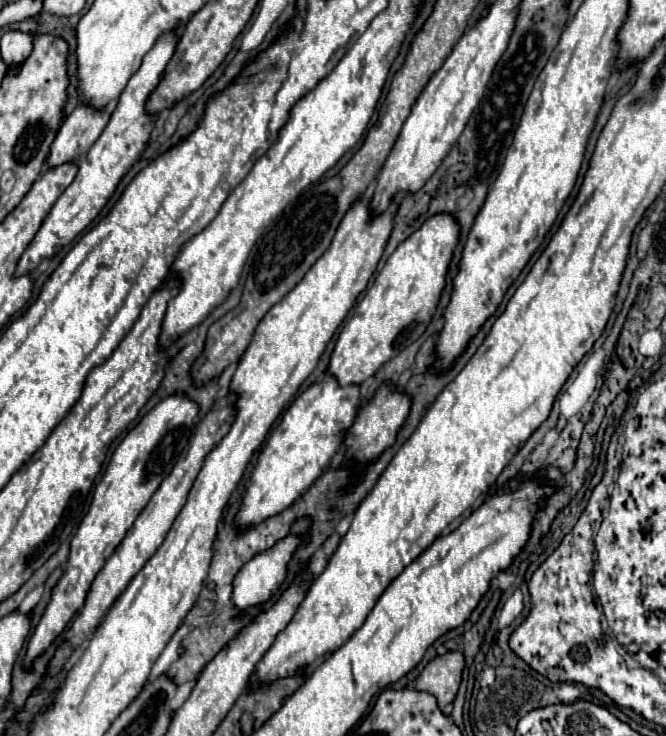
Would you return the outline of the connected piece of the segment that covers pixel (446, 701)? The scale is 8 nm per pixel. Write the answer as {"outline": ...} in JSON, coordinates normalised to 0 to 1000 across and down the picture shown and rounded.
{"outline":[[[674,885],[668,890],[659,890],[629,917],[626,936],[650,942],[659,952],[659,961],[668,969],[677,969],[680,952],[692,931],[695,909],[698,893],[692,890],[692,885]]]}

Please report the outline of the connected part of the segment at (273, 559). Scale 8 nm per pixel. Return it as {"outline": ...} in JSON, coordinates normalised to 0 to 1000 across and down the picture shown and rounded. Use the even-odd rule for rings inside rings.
{"outline":[[[440,727],[440,732],[422,732],[422,738],[416,738],[416,743],[410,743],[410,749],[392,749],[392,754],[386,754],[386,760],[374,760],[374,765],[368,765],[368,770],[362,770],[362,776],[356,779],[356,787],[350,787],[350,819],[356,819],[356,825],[362,825],[362,830],[368,830],[368,836],[371,836],[371,827],[401,819],[404,814],[410,814],[416,808],[425,789],[431,787],[431,770],[437,765],[449,738],[452,738],[452,732],[446,732],[446,727]]]}

